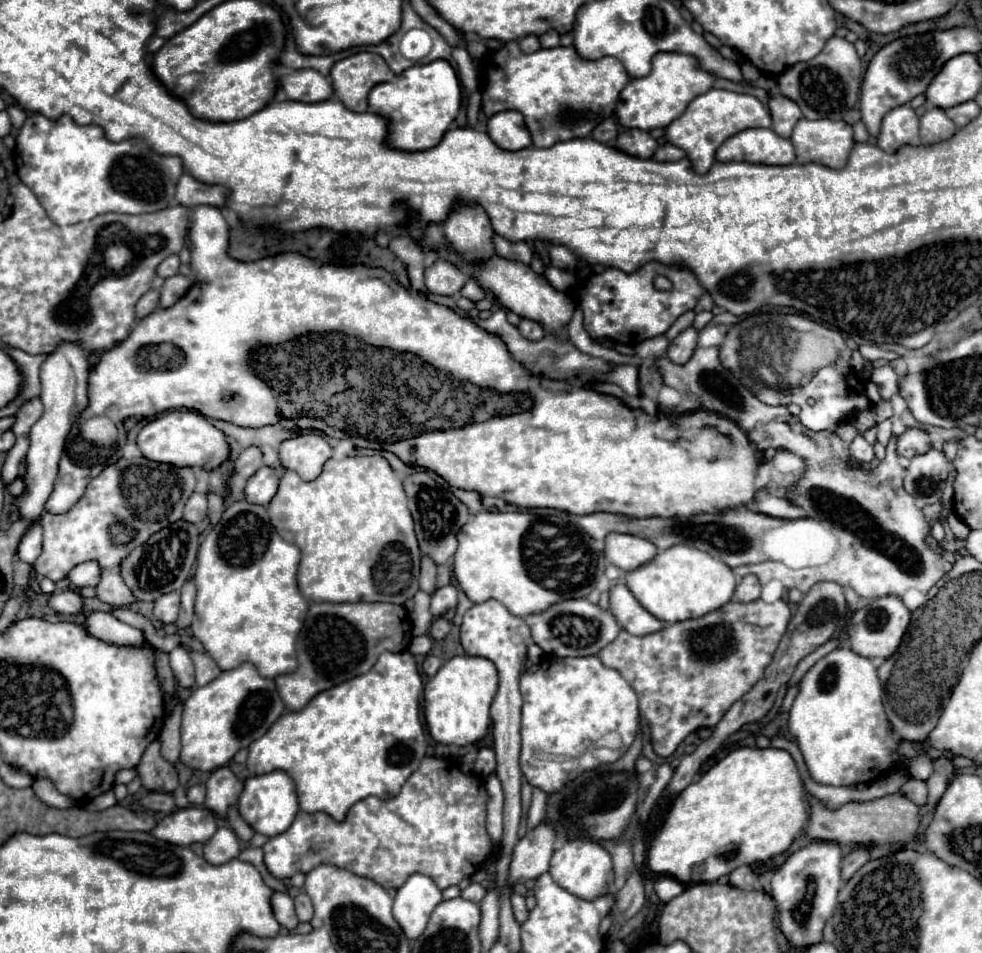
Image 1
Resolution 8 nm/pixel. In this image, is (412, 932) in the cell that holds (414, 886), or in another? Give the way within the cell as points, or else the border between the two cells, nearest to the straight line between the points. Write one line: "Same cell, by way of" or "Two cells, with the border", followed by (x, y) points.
Same cell, by way of (416, 926)

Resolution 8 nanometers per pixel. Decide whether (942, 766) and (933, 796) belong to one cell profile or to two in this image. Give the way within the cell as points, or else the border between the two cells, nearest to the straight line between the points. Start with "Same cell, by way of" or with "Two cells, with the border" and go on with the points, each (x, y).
Same cell, by way of (938, 781)

